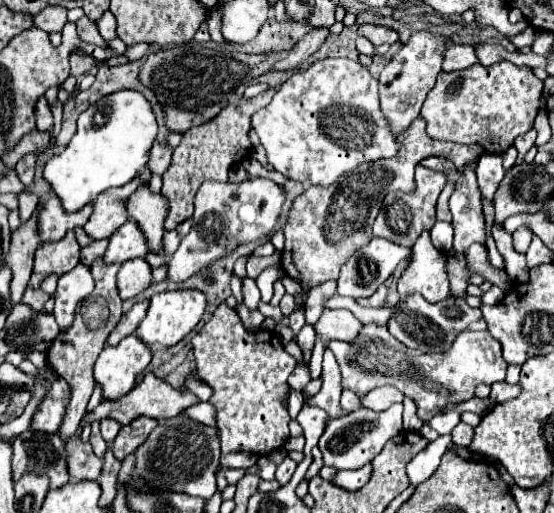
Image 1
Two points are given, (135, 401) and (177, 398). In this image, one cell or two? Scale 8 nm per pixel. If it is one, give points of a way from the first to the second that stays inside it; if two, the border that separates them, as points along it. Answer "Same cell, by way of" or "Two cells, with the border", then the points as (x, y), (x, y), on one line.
Same cell, by way of (176, 398)

